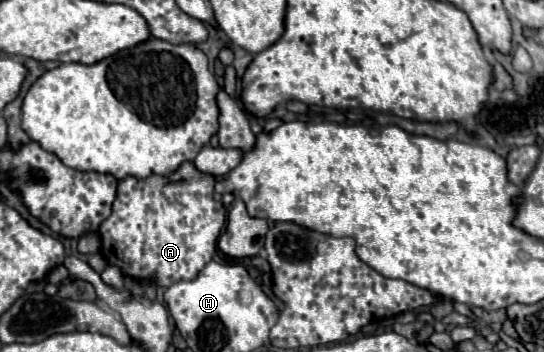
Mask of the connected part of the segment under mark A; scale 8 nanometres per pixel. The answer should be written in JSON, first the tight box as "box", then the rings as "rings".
{"box":[100,162,226,286],"rings":[[[184,162],[172,176],[150,176],[146,180],[124,178],[118,182],[118,196],[112,206],[112,214],[100,226],[102,256],[108,264],[118,266],[124,274],[134,278],[152,278],[158,286],[170,286],[178,280],[194,280],[198,272],[216,254],[218,234],[226,224],[224,208],[212,198],[214,176],[202,174],[192,162]]]}

